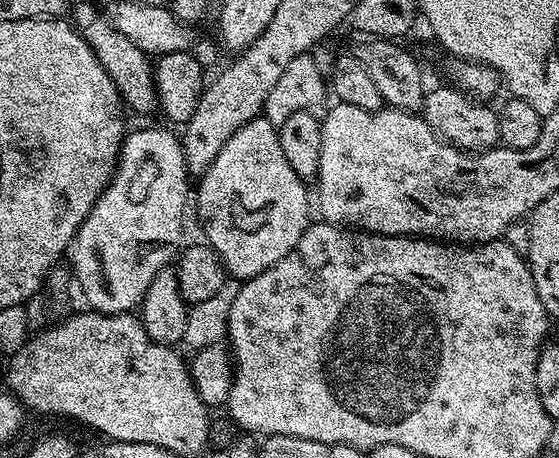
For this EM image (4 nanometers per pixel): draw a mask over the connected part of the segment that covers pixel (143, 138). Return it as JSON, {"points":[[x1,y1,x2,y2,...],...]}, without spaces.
{"points":[[167,127,164,128,140,128,137,132,129,131,124,137,124,143,120,146,120,159,116,161,116,171,112,173,112,180,104,188,104,192,98,198,98,202,94,202,94,206,90,210,90,214,82,222,82,226,78,230,76,239,72,241,70,249,70,257,72,256,72,264,70,263,70,272,74,277,74,284,80,287,80,292,84,295,84,300,89,309,93,312,101,312,102,314,118,314,119,312,132,312,139,309,140,303,144,301,146,290,150,290,150,282,154,282,154,274,158,274,158,270,169,267,177,259,178,253,181,251,182,243,180,239,184,236,184,207,190,204,190,188,188,192,188,183,190,177,188,167,184,161,184,145,181,137,176,136]]}

